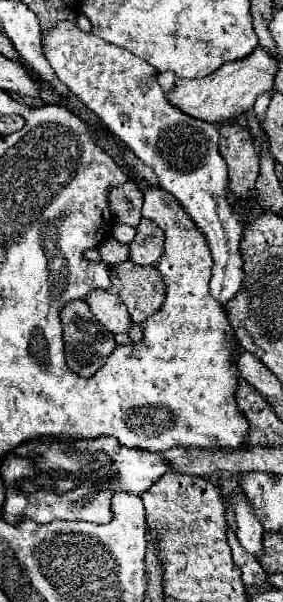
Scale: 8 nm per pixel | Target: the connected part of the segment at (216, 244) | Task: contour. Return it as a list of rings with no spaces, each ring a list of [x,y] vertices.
[[[60,21],[42,35],[42,53],[70,93],[94,111],[106,129],[122,139],[138,159],[154,169],[160,187],[178,199],[202,231],[214,261],[210,295],[226,311],[228,301],[234,299],[244,277],[238,251],[244,225],[226,199],[228,171],[224,159],[218,155],[218,127],[174,111],[166,103],[156,69],[150,63],[106,43],[94,33],[80,31],[70,21]]]

